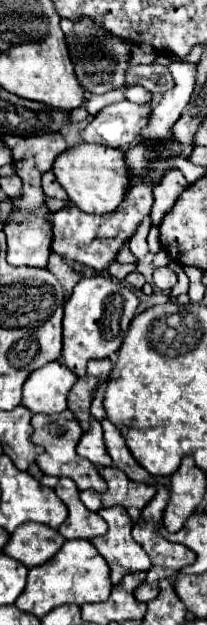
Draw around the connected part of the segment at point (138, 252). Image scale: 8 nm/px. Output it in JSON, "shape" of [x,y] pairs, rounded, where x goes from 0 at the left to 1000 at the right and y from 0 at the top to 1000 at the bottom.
{"shape":[[[725,344],[667,360],[667,366],[657,366],[657,373],[647,373],[647,379],[618,386],[618,392],[628,392],[628,402],[676,414],[676,411],[696,411],[705,405],[715,405],[715,392],[705,392],[705,376],[715,376],[715,370],[725,370],[725,360],[734,360],[734,350],[725,350]]]}

